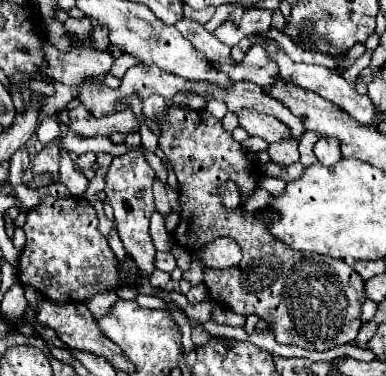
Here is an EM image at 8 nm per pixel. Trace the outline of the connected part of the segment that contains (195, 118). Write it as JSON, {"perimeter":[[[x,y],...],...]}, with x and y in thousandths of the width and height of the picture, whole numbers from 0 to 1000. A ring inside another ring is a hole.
{"perimeter":[[[440,279],[440,295],[415,348],[420,348],[415,396],[440,423],[440,439],[466,487],[461,529],[466,529],[472,561],[466,561],[466,593],[446,620],[451,641],[472,652],[487,673],[518,678],[539,646],[549,646],[560,630],[585,625],[611,636],[632,668],[632,684],[611,710],[596,710],[596,715],[528,710],[528,758],[539,763],[544,790],[617,838],[653,838],[653,832],[668,838],[699,864],[699,875],[715,891],[715,907],[736,918],[767,918],[803,934],[850,934],[850,928],[917,907],[933,880],[933,811],[948,795],[938,737],[927,737],[927,726],[886,689],[834,684],[829,673],[772,673],[767,662],[751,662],[751,652],[731,652],[731,641],[720,641],[715,630],[699,630],[699,620],[689,620],[689,598],[679,598],[679,588],[658,577],[658,566],[668,561],[653,561],[653,566],[637,561],[637,535],[668,503],[679,455],[663,428],[637,418],[637,402],[627,396],[622,380],[601,370],[601,354],[580,348],[575,327],[560,322],[534,290],[487,295],[451,279]],[[585,481],[606,481],[622,497],[622,545],[611,556],[591,556],[575,540],[570,492]]]}

